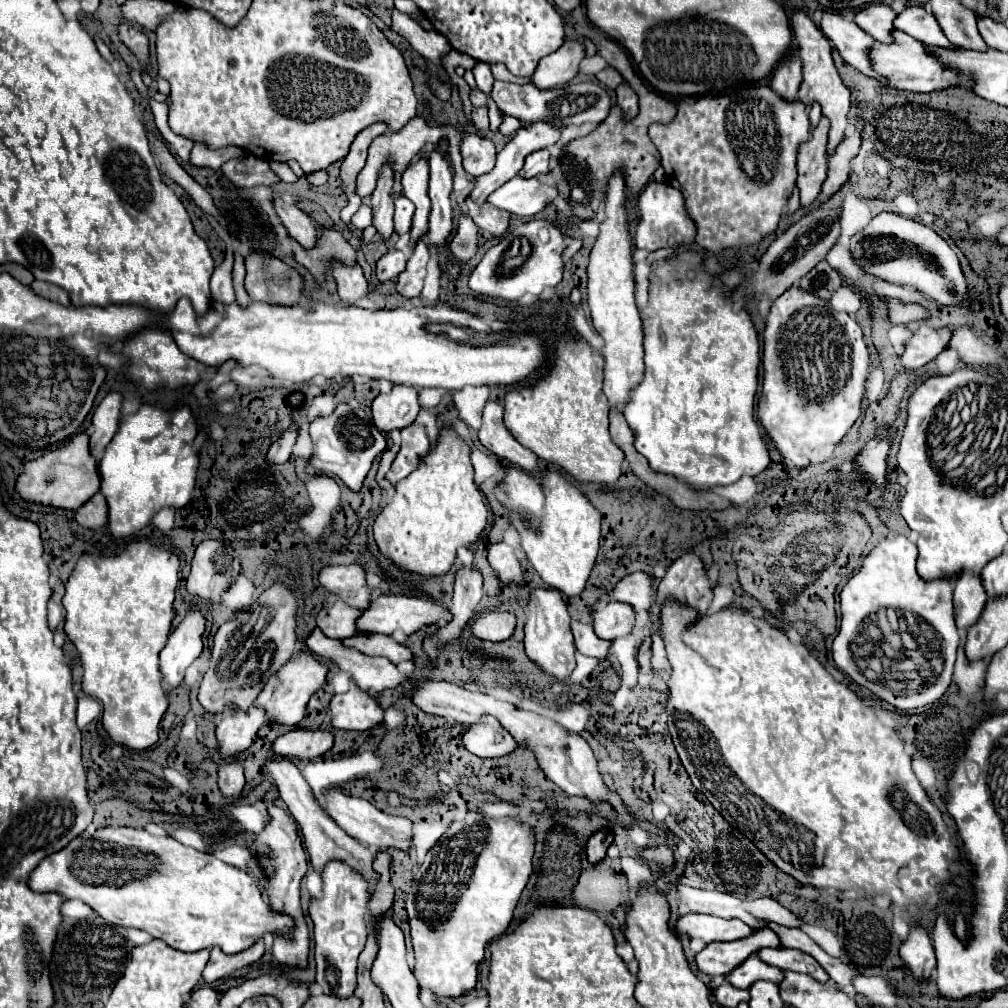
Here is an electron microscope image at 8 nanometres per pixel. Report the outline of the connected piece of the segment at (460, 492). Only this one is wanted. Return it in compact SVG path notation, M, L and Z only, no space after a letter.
M446 426L430 452L420 458L416 470L396 484L396 496L374 522L376 544L396 566L422 576L446 574L456 560L456 550L478 540L488 510L474 484L470 452L470 444L456 428Z

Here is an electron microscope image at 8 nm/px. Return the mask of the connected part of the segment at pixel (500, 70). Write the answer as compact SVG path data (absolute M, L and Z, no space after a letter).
M490 64L492 76L496 80L508 80L508 82L516 82L516 84L530 84L530 78L522 78L522 76L514 76L512 72L508 72L508 68L504 64Z

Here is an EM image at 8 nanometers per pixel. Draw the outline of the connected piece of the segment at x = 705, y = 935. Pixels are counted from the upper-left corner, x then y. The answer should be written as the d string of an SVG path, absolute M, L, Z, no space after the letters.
M686 914L678 920L676 932L688 934L690 938L702 938L704 942L726 942L750 936L754 930L740 920L724 920L708 914Z

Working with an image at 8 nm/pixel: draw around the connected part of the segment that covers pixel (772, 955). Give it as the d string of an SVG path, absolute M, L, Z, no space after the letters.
M766 948L764 952L758 952L758 956L764 962L774 964L776 968L790 970L790 972L802 972L802 974L808 974L808 976L820 980L820 982L830 980L830 976L824 972L824 968L810 954L804 954L800 950L788 950L788 948L772 950L772 948Z

